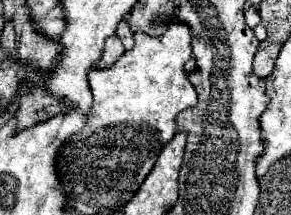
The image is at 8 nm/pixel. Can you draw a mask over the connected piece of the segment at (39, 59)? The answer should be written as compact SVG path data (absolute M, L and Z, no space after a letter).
M27 22L23 26L21 38L19 38L19 60L27 62L29 66L33 66L35 70L49 70L55 64L55 58L61 50L61 46L57 46L59 42L47 40L45 36L41 36L39 32L35 32L35 28L31 26L31 22Z

